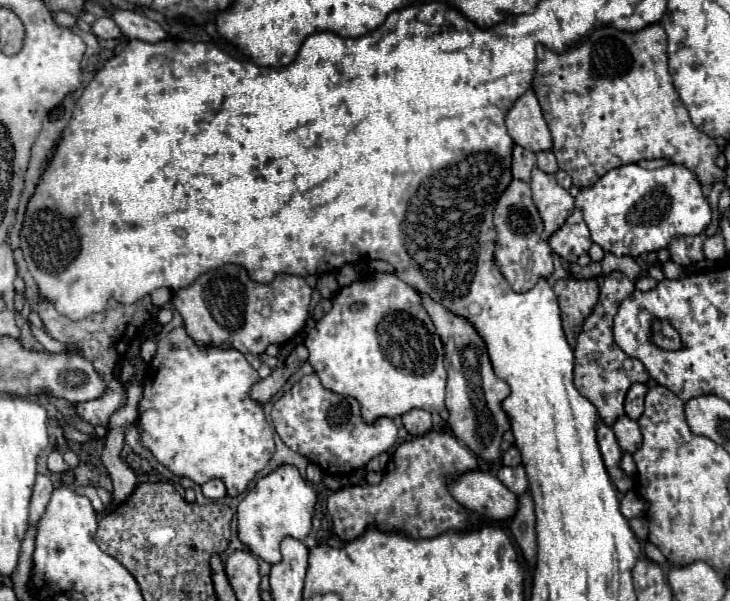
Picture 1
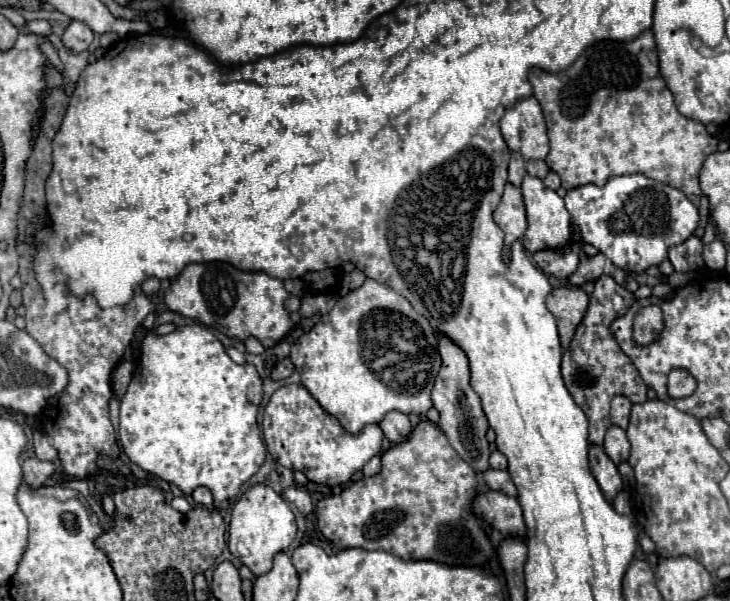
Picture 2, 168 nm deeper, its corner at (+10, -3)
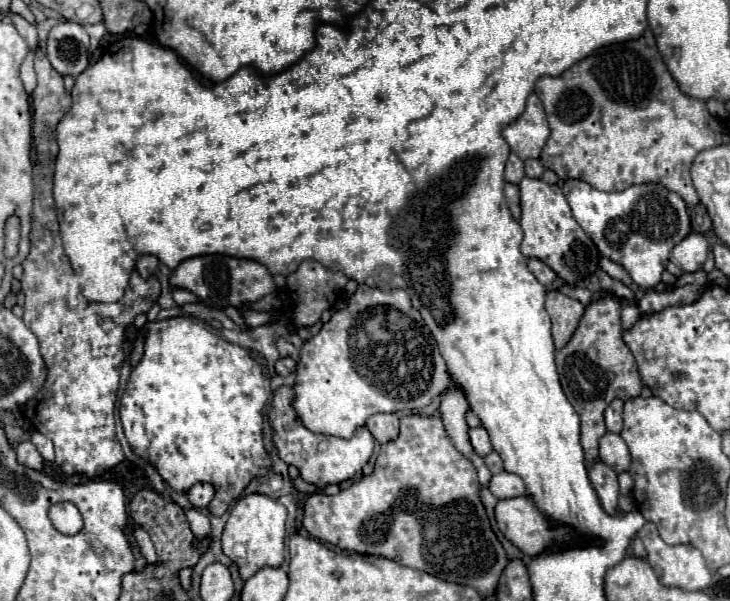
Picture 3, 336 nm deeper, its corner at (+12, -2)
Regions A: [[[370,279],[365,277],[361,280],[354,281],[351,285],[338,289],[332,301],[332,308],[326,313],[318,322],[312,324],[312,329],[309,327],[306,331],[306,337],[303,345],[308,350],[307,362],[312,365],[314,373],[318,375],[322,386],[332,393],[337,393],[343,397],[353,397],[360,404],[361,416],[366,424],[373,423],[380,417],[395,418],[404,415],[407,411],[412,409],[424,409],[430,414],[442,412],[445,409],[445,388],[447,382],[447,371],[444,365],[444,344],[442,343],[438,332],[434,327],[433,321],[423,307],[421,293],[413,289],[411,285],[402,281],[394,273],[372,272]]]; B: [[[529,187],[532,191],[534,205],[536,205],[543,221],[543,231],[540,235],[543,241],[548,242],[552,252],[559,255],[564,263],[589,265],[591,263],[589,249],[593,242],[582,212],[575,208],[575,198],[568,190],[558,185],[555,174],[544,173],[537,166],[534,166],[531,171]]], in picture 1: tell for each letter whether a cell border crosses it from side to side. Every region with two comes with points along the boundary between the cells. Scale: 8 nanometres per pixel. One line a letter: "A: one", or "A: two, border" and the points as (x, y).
A: one
B: two, border (575, 208), (562, 224), (547, 240)

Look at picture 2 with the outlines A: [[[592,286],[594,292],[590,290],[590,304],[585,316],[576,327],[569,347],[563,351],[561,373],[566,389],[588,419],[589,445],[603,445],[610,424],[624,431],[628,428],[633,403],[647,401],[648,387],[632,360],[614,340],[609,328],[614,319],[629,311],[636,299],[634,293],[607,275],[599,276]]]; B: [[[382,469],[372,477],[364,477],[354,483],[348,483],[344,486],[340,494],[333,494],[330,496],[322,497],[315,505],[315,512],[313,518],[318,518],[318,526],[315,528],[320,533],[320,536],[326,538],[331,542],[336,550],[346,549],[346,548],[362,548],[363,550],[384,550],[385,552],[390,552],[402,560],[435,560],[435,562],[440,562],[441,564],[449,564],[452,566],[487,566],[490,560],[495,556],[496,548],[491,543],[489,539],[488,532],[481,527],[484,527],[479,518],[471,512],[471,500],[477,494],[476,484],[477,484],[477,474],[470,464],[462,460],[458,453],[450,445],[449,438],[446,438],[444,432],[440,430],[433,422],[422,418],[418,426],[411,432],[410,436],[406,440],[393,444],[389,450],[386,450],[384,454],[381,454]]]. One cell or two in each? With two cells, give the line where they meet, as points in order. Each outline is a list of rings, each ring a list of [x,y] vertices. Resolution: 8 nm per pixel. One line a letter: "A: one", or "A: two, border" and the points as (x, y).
A: two, border (633, 402), (625, 395), (617, 394), (610, 401), (608, 416), (610, 423)
B: one

